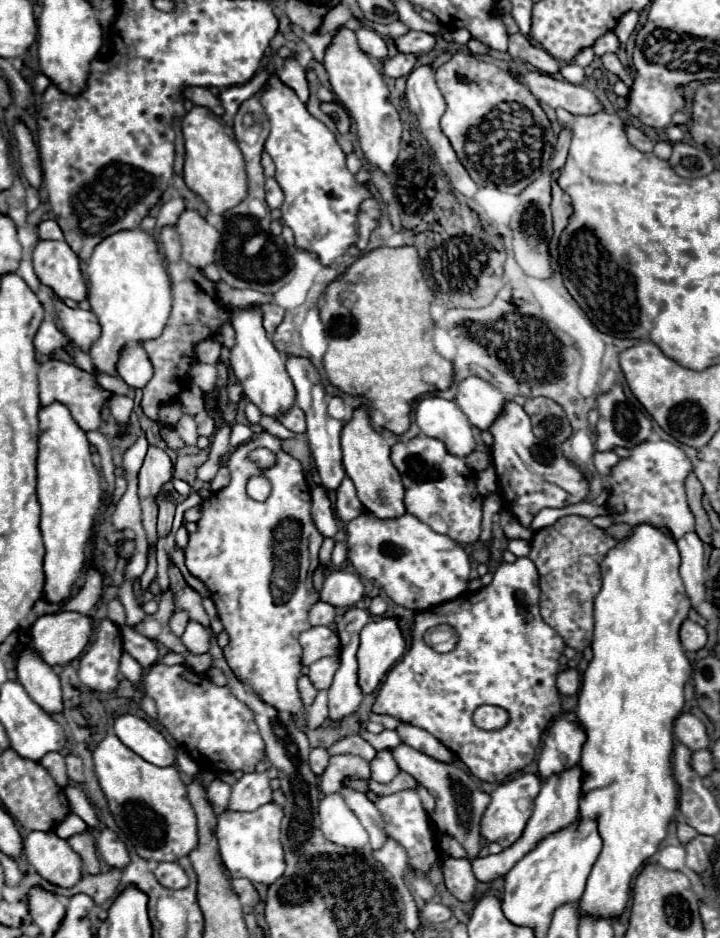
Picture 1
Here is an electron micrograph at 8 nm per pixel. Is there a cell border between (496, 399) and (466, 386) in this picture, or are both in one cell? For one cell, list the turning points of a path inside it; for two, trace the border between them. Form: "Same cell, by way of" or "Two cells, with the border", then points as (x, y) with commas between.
Same cell, by way of (482, 401)

